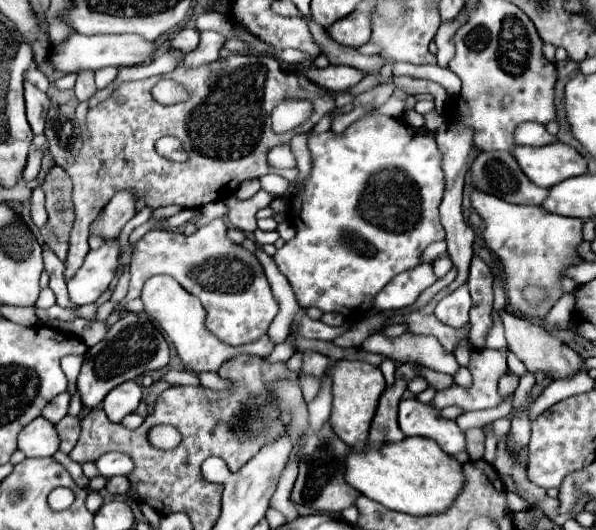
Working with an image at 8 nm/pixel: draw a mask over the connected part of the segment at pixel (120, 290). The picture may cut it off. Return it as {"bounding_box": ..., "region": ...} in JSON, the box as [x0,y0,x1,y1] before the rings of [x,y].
{"bounding_box":[112,269,130,303],"region":[[[126,269],[126,273],[122,273],[122,277],[118,279],[118,285],[114,289],[112,301],[118,301],[120,303],[126,297],[126,293],[128,293],[128,281],[130,281],[130,275],[128,275],[128,269]]]}

